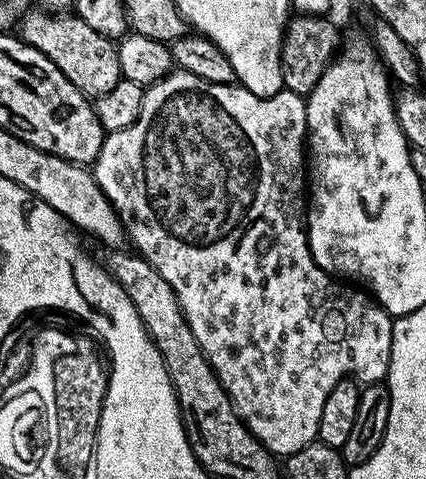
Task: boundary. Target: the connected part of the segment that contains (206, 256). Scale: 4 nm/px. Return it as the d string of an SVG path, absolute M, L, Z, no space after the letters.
M177 70L165 79L148 85L147 92L150 97L169 97L162 102L161 108L155 109L154 112L149 106L142 107L135 122L125 129L106 135L104 143L101 144L101 153L97 156L91 171L98 189L105 193L105 197L110 202L116 202L122 209L125 207L133 215L134 242L145 251L142 252L144 259L152 264L153 269L167 282L167 286L171 286L177 305L181 307L185 321L189 323L189 328L201 347L201 353L213 367L213 372L229 393L230 400L237 406L245 403L246 410L257 416L258 422L265 427L265 433L260 433L259 436L261 443L276 457L286 458L317 440L323 402L327 402L327 394L331 394L331 390L340 380L350 376L365 385L386 379L393 341L394 317L390 316L389 311L377 303L368 291L357 286L344 288L341 285L344 283L323 271L311 254L307 231L306 97L302 93L288 90L276 92L274 96L256 96L232 83L217 83L190 76L184 70Z

